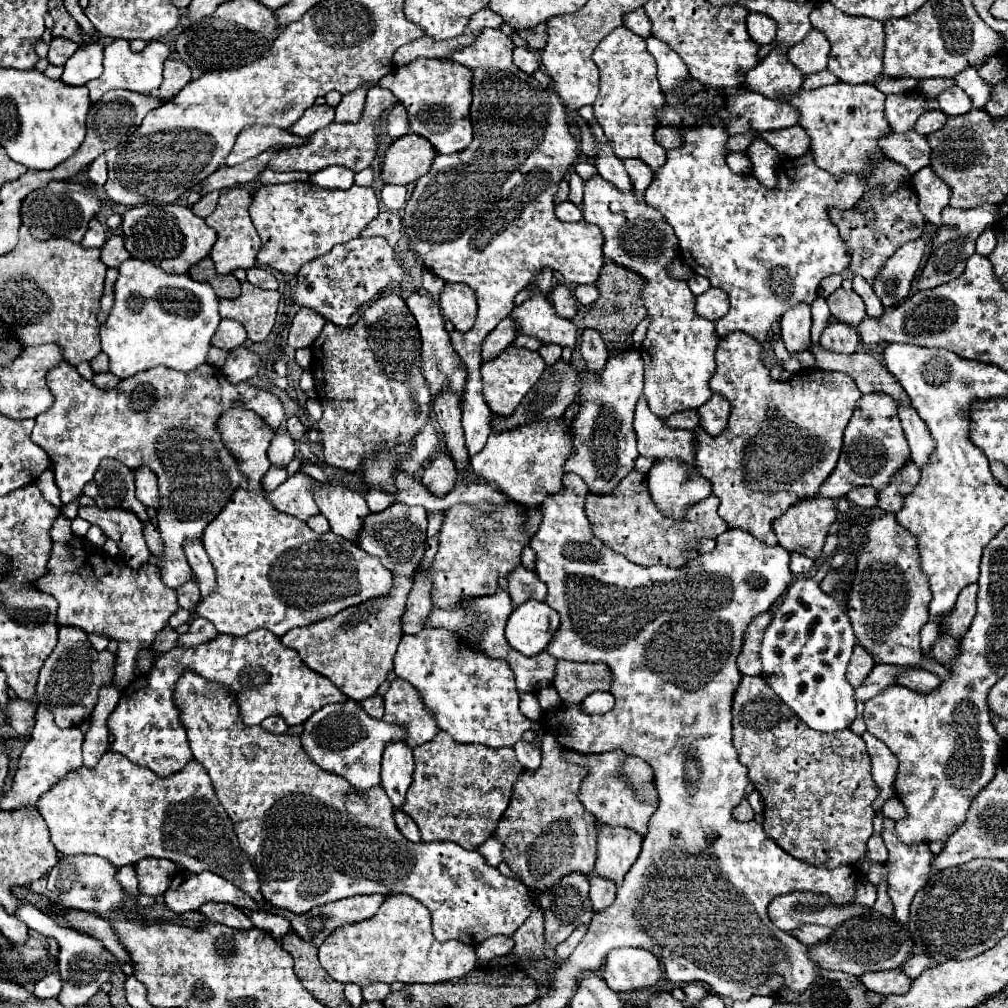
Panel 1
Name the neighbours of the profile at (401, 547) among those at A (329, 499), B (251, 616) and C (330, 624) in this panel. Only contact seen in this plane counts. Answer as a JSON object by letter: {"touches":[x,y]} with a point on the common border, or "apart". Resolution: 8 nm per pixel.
{"A":{"touches":[363,526]},"B":{"touches":[375,556]},"C":{"touches":[403,575]}}

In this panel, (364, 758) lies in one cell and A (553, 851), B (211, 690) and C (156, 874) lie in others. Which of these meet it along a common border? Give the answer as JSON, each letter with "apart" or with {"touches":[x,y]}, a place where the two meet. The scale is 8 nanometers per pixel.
{"A":"apart","B":{"touches":[332,772]},"C":"apart"}

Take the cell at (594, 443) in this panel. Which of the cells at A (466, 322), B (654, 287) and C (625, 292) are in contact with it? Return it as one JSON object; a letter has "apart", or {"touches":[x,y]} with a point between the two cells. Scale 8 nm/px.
{"A":"apart","B":{"touches":[643,371]},"C":{"touches":[626,350]}}

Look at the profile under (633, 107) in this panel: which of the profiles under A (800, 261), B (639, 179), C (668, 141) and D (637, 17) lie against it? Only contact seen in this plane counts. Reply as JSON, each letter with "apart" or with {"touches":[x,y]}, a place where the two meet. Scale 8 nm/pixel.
{"A":{"touches":[663,163]},"B":{"touches":[641,160]},"C":{"touches":[657,141]},"D":{"touches":[634,32]}}

